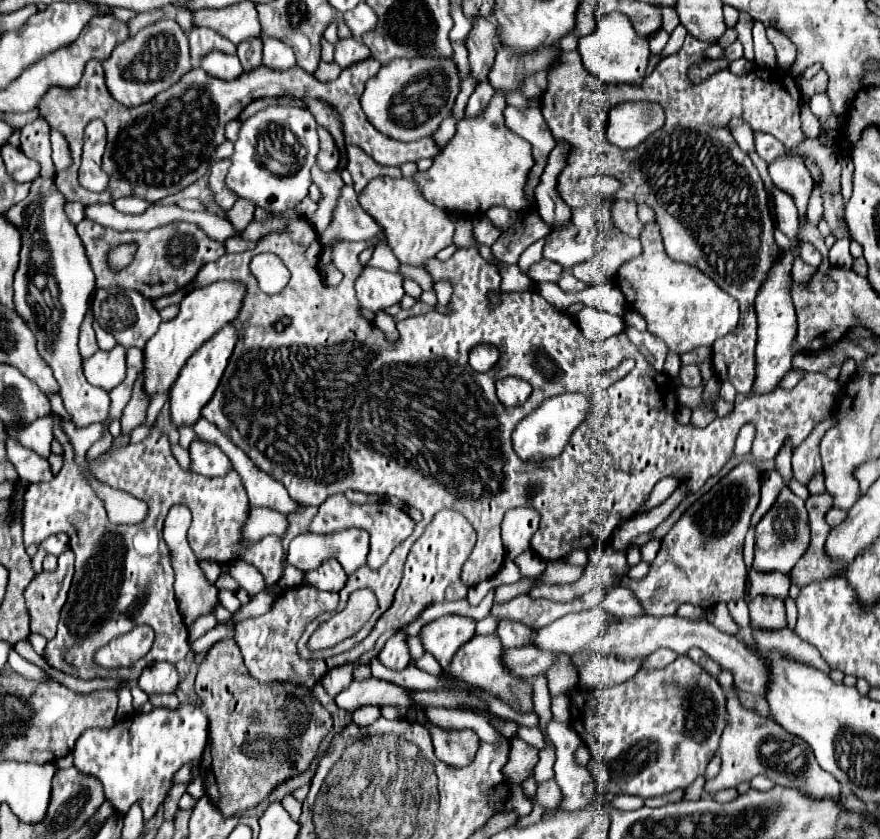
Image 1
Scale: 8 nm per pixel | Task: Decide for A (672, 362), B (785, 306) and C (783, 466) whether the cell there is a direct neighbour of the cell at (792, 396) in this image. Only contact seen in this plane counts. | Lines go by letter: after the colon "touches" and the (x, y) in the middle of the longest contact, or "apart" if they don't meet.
A: touches (667, 375)
B: touches (767, 393)
C: touches (783, 447)

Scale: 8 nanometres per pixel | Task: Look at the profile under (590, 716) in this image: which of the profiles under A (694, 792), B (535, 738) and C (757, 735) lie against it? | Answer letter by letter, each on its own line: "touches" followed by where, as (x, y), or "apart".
A: touches (693, 781)
B: apart
C: touches (726, 722)

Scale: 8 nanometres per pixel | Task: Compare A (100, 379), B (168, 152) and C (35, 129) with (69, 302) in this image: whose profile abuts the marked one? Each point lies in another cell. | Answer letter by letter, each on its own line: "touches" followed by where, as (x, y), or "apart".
A: touches (89, 382)
B: touches (58, 190)
C: touches (46, 178)

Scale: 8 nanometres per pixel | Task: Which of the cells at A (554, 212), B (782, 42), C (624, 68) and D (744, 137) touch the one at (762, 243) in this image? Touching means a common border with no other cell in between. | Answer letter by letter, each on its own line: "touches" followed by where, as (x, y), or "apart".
A: touches (559, 173)
B: touches (782, 68)
C: touches (596, 76)
D: touches (733, 136)

